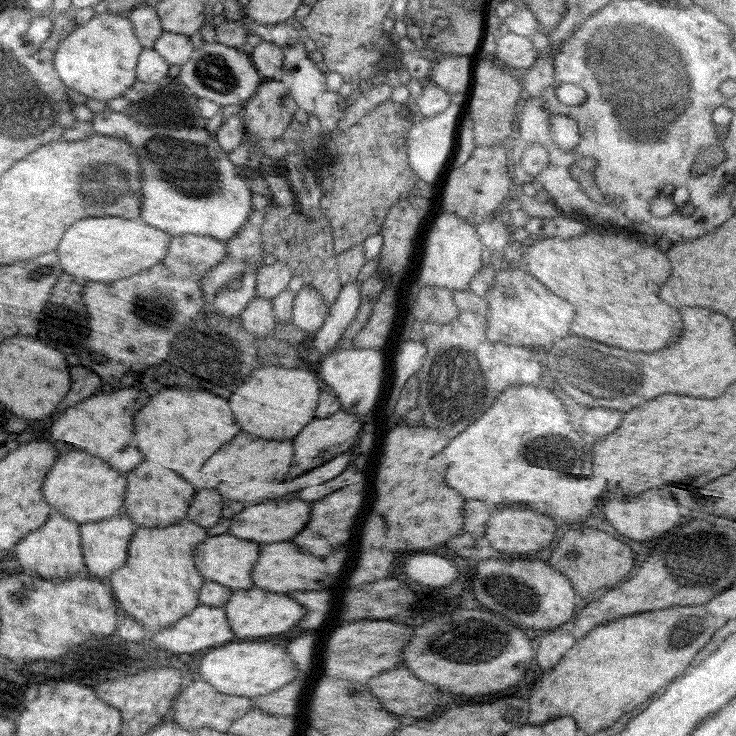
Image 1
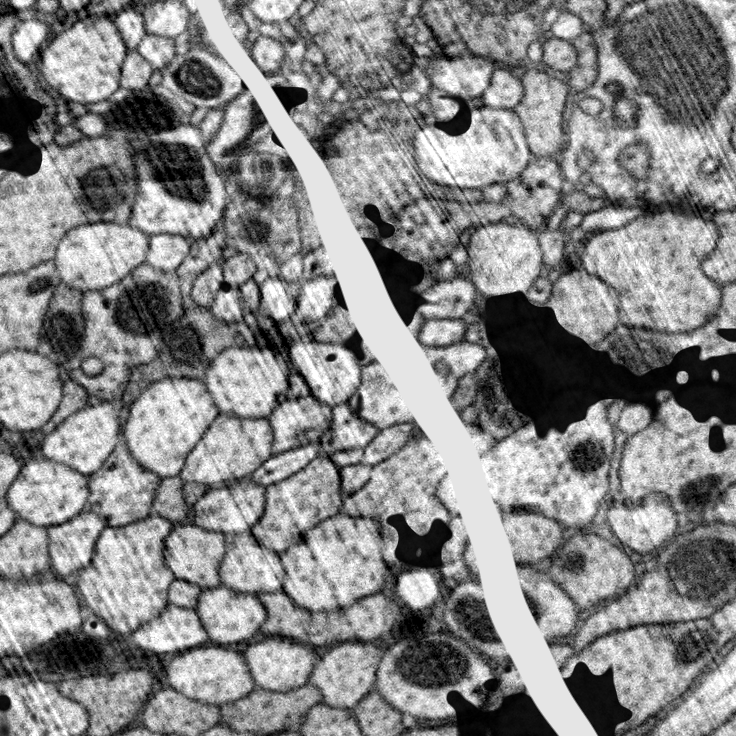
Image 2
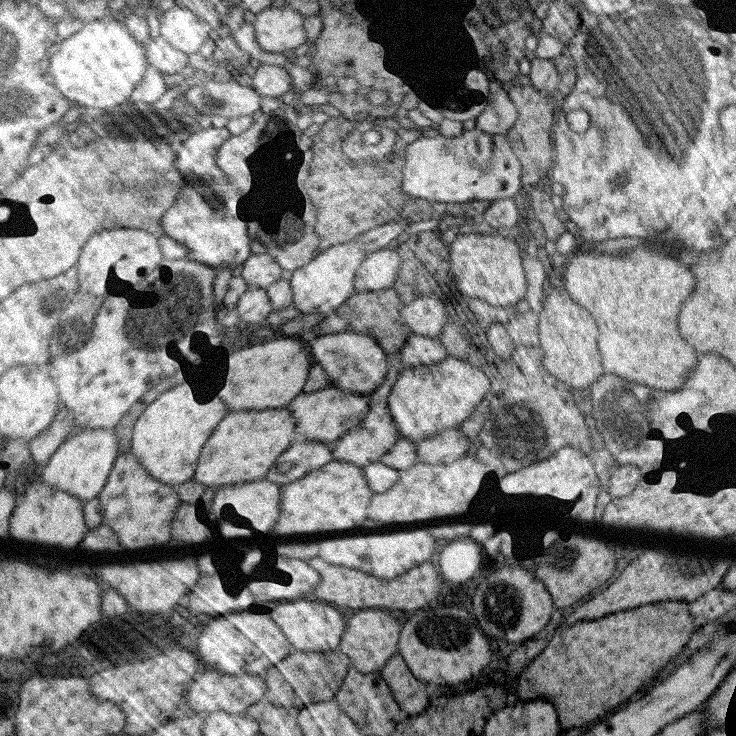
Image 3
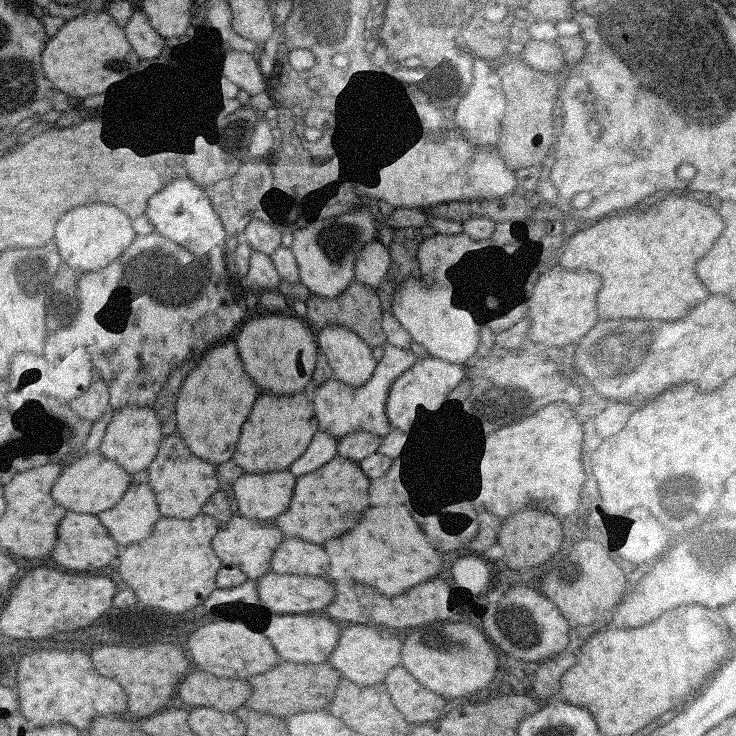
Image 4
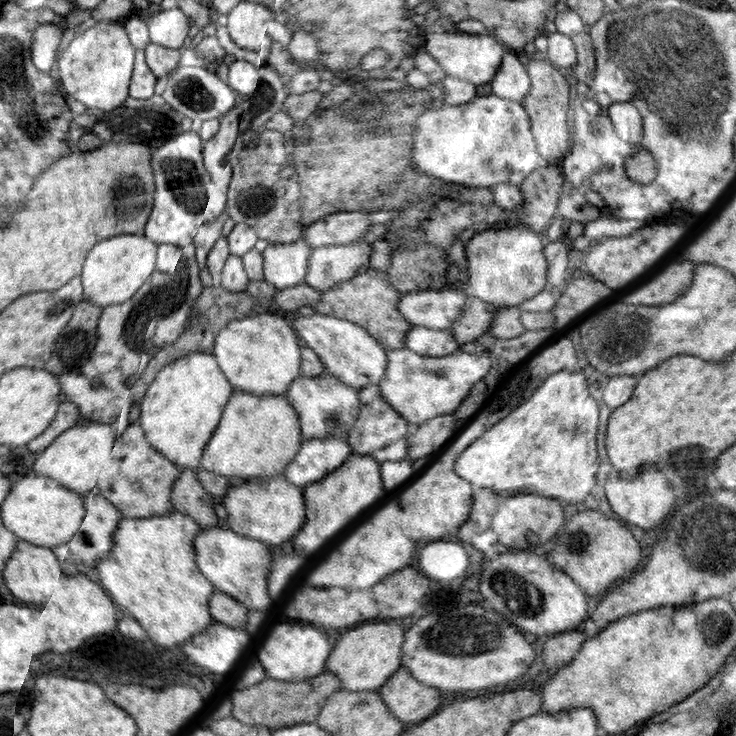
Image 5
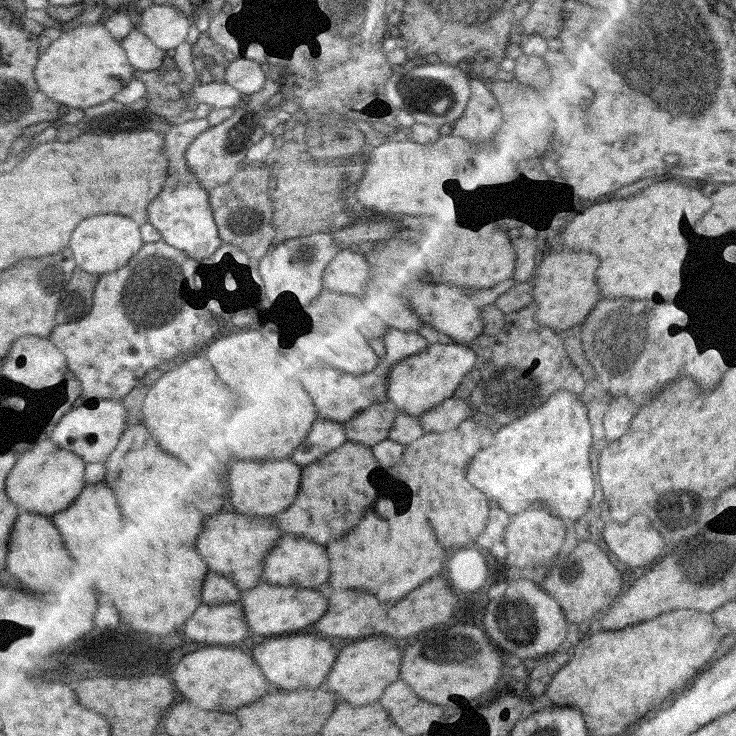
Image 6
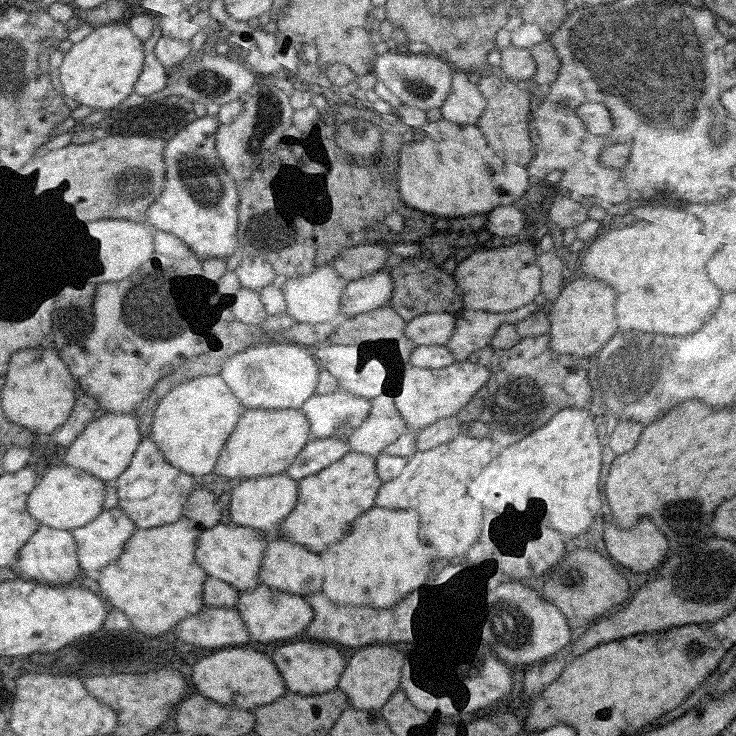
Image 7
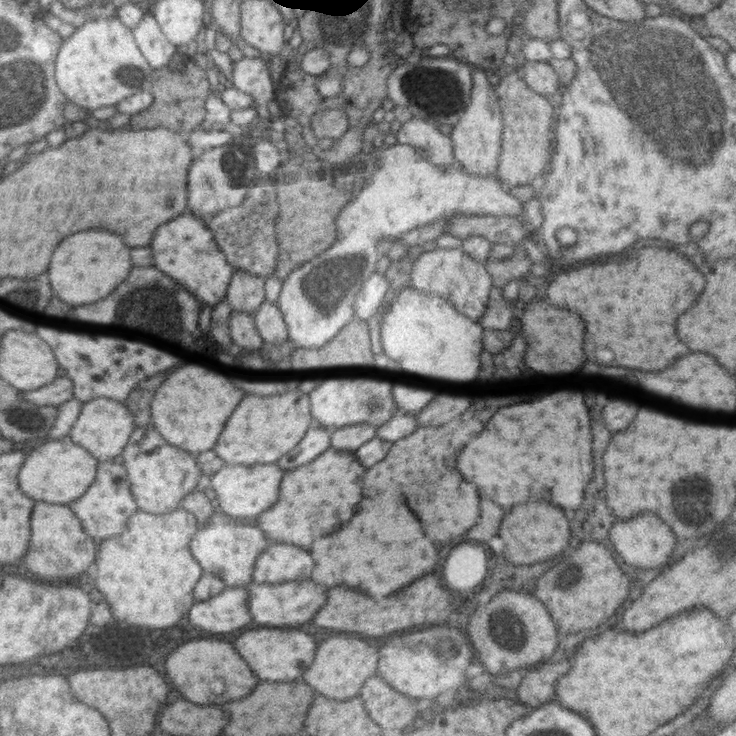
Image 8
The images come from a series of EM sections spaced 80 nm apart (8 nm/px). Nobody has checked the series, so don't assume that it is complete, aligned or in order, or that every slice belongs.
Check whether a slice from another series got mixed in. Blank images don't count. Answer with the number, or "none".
none

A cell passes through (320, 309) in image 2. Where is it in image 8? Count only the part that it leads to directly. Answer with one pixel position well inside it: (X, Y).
(371, 298)

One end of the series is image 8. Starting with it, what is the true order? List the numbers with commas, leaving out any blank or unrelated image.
8, 4, 6, 3, 7, 5, 2, 1

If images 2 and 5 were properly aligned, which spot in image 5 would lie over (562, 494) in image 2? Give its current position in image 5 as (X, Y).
(555, 472)

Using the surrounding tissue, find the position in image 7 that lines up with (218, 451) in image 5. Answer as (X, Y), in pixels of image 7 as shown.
(226, 459)

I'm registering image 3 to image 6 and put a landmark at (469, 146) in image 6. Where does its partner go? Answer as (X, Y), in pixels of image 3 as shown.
(489, 144)

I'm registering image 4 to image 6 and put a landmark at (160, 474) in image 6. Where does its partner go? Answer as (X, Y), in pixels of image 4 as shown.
(191, 475)

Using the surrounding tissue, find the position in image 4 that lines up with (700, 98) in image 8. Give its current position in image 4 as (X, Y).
(715, 65)

